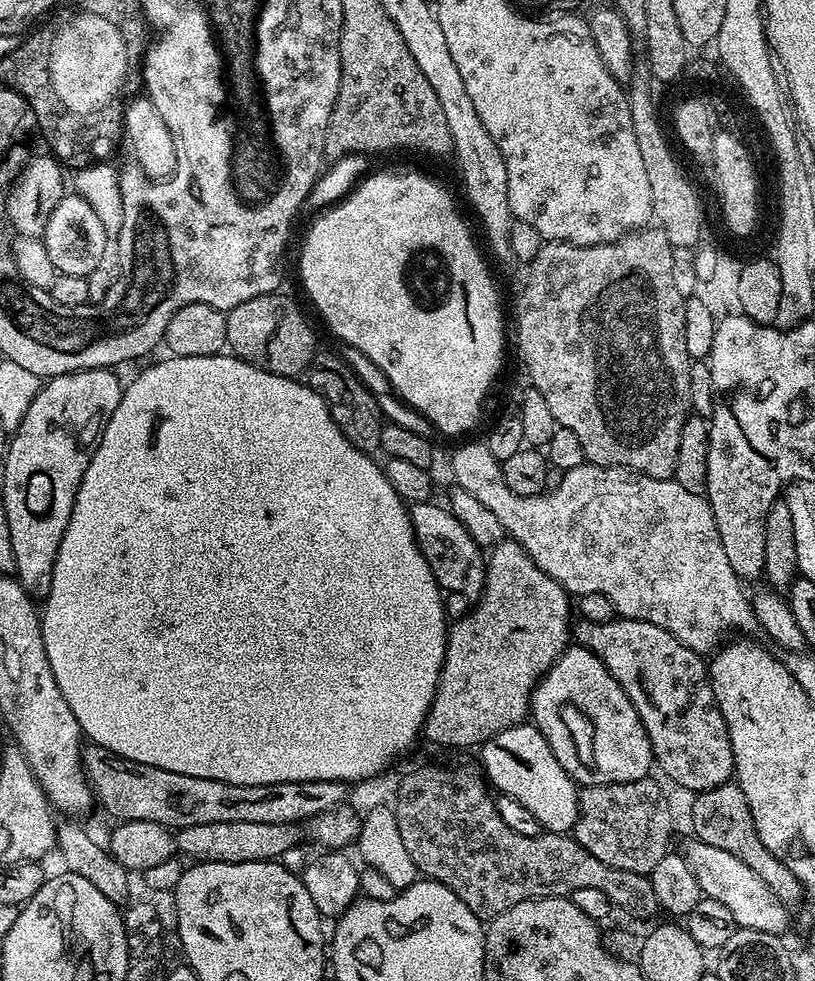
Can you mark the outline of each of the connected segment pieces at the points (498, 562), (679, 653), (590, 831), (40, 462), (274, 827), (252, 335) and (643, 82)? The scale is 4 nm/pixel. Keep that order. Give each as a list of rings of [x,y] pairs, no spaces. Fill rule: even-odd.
[[[505,538],[501,544],[491,549],[486,556],[486,567],[484,570],[484,593],[480,595],[479,600],[475,601],[474,607],[469,611],[468,615],[462,620],[455,621],[448,630],[448,645],[446,646],[446,654],[444,655],[444,665],[440,671],[440,681],[436,687],[436,693],[432,699],[432,705],[428,711],[428,716],[424,719],[422,729],[423,735],[429,736],[436,744],[445,744],[448,748],[472,748],[482,746],[491,736],[498,734],[502,730],[506,730],[515,724],[525,723],[526,717],[530,712],[532,702],[532,692],[540,683],[540,677],[551,668],[552,663],[562,655],[566,645],[570,640],[570,624],[568,628],[568,619],[571,618],[572,612],[574,616],[574,608],[568,605],[570,594],[557,580],[550,578],[550,574],[546,574],[540,569],[536,563],[530,558],[530,554],[526,554],[526,550],[522,545],[516,543],[511,538]]]
[[[613,618],[606,622],[581,619],[579,623],[574,628],[575,643],[581,648],[589,648],[602,661],[608,673],[630,698],[634,710],[638,710],[638,718],[650,738],[655,767],[661,768],[678,787],[685,788],[691,794],[729,783],[734,776],[734,754],[728,727],[714,698],[712,677],[705,657],[678,642],[678,638],[662,630],[662,626],[654,626],[654,622]]]
[[[652,778],[621,784],[590,784],[579,789],[580,813],[574,838],[598,862],[648,876],[670,851],[672,808]]]
[[[84,368],[81,372],[51,377],[30,402],[21,424],[11,433],[8,441],[2,498],[6,502],[6,518],[10,522],[10,546],[14,546],[14,576],[33,601],[43,602],[50,594],[50,582],[54,582],[54,562],[66,534],[66,526],[76,510],[76,495],[86,474],[86,466],[90,466],[90,458],[94,458],[114,410],[118,410],[125,385],[122,380],[120,384],[116,374],[111,368]]]
[[[130,820],[119,823],[112,834],[108,848],[123,867],[130,872],[143,872],[159,862],[175,857],[177,848],[192,857],[193,861],[208,862],[252,862],[279,861],[300,840],[300,828],[295,824],[266,822],[208,822],[179,829],[175,835],[161,824]]]
[[[282,292],[259,295],[229,309],[225,315],[227,347],[242,360],[279,376],[299,377],[318,351],[314,332],[299,306]]]
[[[633,63],[630,83],[626,91],[630,118],[634,118],[634,138],[638,138],[638,150],[642,150],[642,163],[646,165],[646,175],[650,181],[652,215],[655,223],[666,234],[666,238],[670,238],[673,249],[692,250],[702,240],[700,231],[704,228],[704,208],[700,205],[700,196],[696,193],[691,178],[684,173],[683,166],[676,161],[676,156],[672,153],[667,138],[664,137],[664,128],[660,125],[659,114],[656,113],[656,100],[652,97],[652,83],[652,73],[649,72],[647,63]]]

